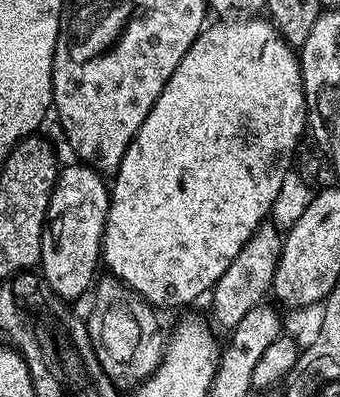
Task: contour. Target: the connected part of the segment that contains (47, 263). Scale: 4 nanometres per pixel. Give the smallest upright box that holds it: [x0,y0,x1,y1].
[37,162,111,302]

